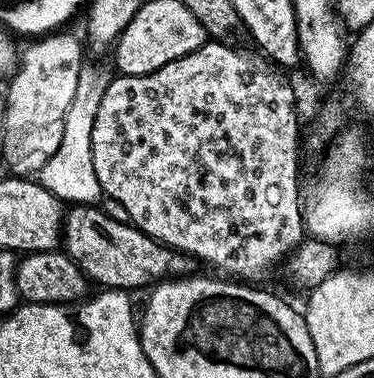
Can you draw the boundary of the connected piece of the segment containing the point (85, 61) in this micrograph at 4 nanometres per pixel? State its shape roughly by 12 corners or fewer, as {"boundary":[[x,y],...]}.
{"boundary":[[86,41],[59,146],[37,174],[62,203],[102,197],[91,132],[116,42]]}

